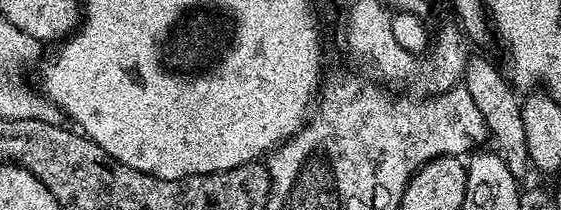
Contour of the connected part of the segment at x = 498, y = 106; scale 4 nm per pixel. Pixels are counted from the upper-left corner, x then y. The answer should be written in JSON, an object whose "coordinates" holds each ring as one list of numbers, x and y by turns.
{"coordinates":[[469,55,468,65,464,68,462,86,474,98,474,106,478,106,479,112,484,119,483,127,496,139,495,147,501,159,509,167,510,174,517,178,523,178,530,172,528,159,528,147,526,146,526,130,522,126,522,100,517,89,487,60,484,56]]}

